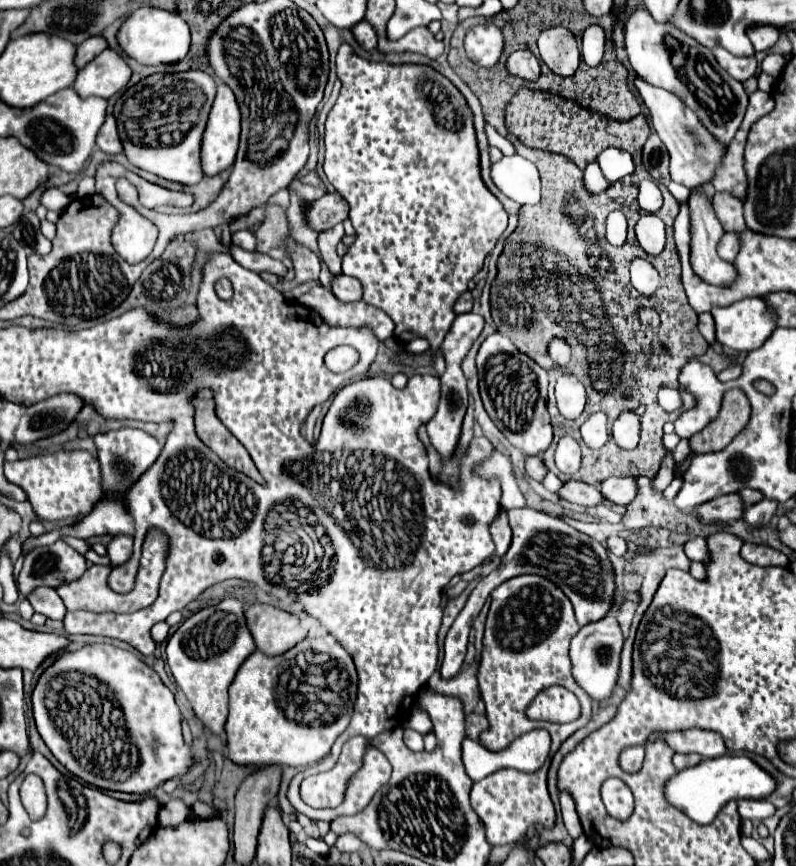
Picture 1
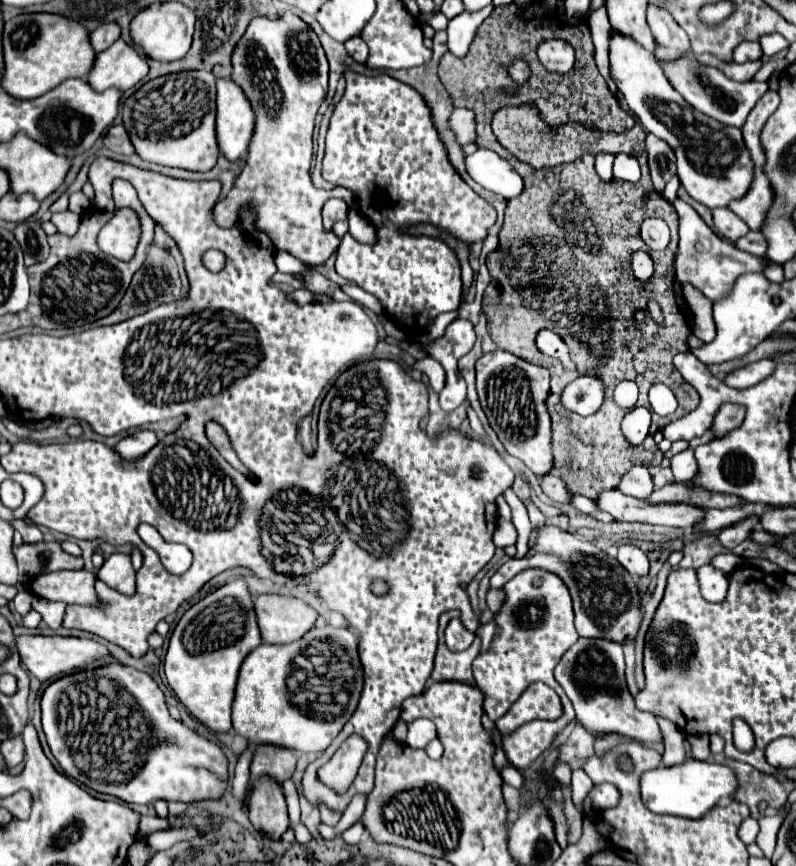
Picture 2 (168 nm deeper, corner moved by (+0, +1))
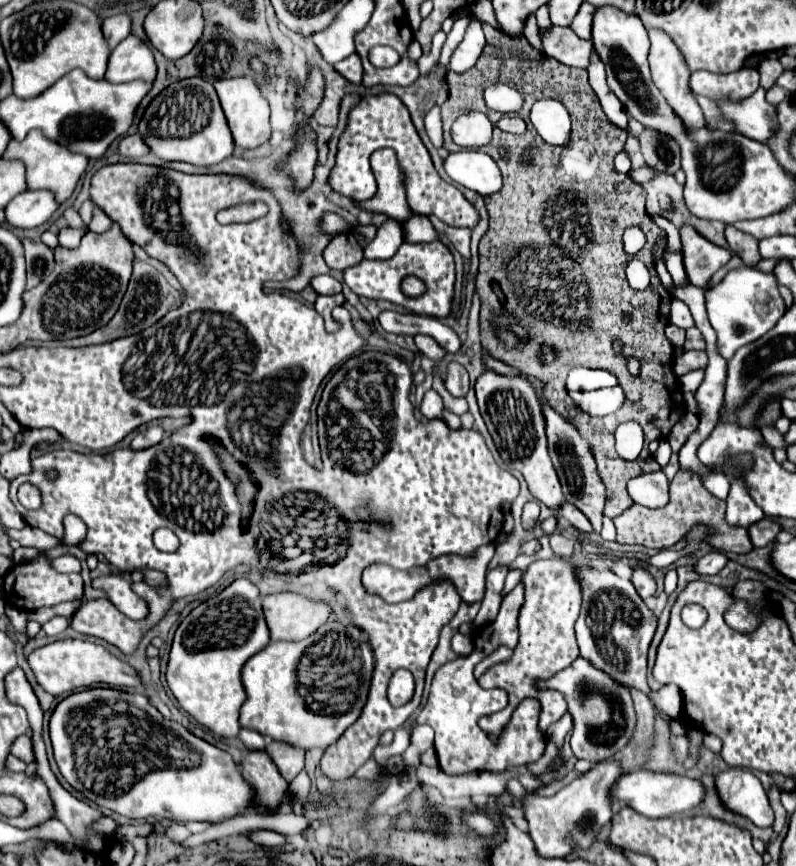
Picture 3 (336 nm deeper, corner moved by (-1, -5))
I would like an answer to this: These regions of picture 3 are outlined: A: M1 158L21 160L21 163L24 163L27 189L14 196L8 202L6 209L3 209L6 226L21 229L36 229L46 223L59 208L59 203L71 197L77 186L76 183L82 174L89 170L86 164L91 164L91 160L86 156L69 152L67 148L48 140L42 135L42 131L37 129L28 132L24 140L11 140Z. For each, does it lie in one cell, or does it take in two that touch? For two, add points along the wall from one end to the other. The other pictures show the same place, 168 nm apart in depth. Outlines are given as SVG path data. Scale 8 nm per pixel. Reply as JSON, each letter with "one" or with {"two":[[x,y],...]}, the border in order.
{"A":{"two":[[27,189],[47,189],[59,202]]}}

